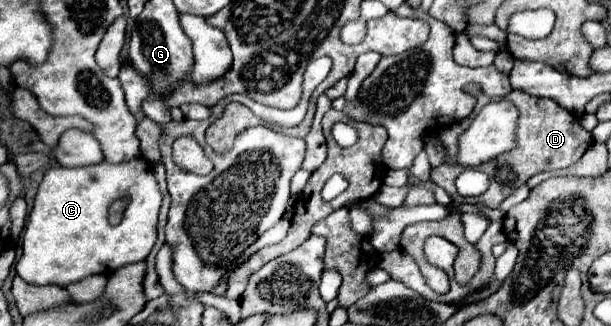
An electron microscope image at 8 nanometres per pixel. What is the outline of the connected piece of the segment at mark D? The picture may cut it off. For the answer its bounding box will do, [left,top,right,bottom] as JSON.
[479,90,593,208]

